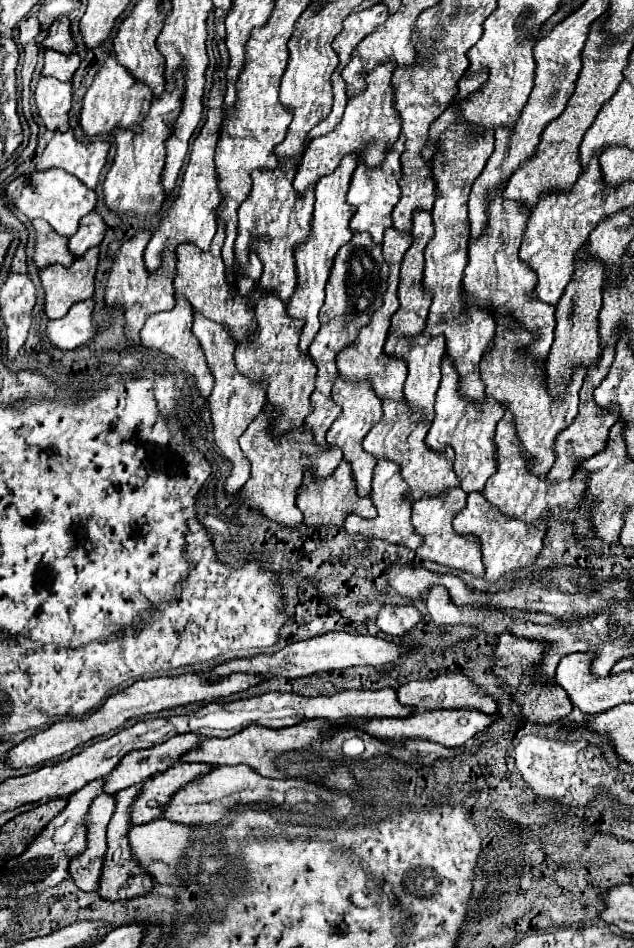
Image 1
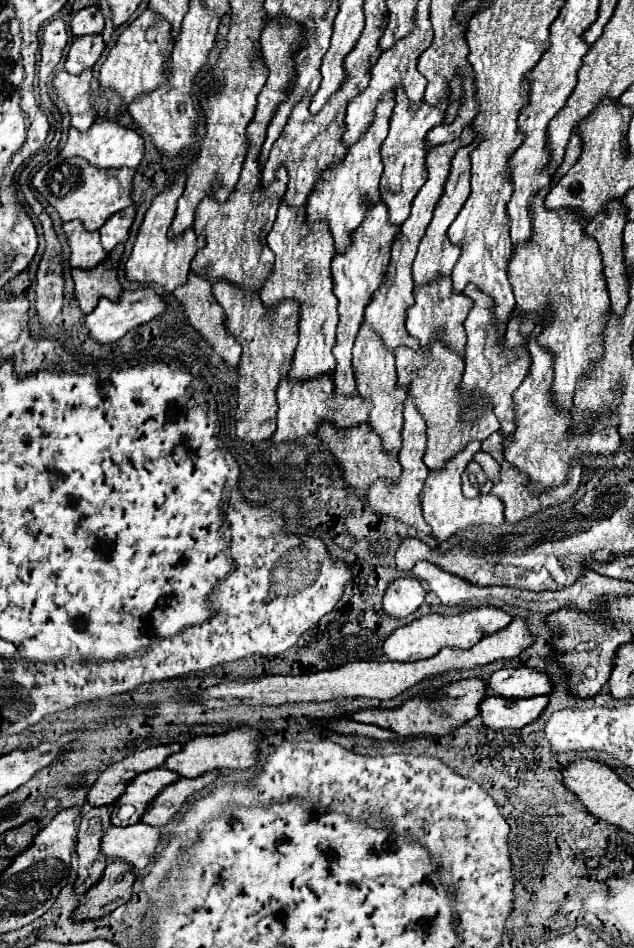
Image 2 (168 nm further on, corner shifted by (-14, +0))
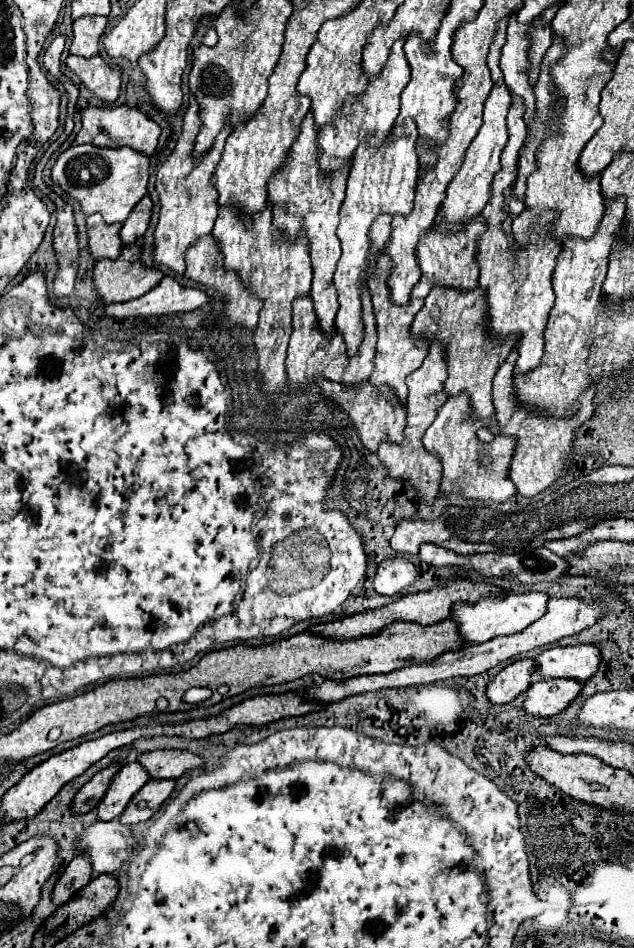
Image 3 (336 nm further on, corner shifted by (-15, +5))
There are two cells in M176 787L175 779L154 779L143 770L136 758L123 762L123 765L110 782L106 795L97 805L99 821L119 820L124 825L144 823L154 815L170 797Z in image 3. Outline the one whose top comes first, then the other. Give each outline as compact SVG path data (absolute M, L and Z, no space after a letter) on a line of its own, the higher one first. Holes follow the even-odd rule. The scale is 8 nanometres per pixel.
M136 758L123 762L123 765L110 782L106 795L97 805L99 821L119 820L123 811L128 808L130 800L148 781L150 774L143 770Z
M151 778L132 797L128 808L120 815L119 823L131 826L148 821L170 797L174 787L176 787L175 779Z

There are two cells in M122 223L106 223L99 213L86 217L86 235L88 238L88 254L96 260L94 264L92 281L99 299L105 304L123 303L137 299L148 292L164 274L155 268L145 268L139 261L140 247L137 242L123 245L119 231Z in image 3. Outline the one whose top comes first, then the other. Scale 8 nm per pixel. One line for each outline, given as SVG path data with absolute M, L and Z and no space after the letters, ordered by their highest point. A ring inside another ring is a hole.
M99 213L86 217L88 254L94 260L117 259L123 248L119 231L122 223L106 223Z
M137 242L123 245L120 255L117 259L102 258L96 260L94 264L92 281L99 299L105 304L123 303L131 299L137 299L144 293L148 292L160 280L164 274L155 268L145 268L139 261L140 247L136 245Z

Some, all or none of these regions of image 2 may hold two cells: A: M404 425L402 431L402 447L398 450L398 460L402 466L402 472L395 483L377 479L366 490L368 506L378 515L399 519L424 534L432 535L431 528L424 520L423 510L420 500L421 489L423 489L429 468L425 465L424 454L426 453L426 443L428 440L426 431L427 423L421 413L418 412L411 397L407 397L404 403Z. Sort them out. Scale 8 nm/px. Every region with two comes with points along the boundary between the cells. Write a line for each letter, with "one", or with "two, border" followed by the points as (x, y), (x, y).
A: one

